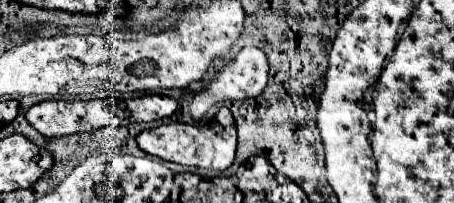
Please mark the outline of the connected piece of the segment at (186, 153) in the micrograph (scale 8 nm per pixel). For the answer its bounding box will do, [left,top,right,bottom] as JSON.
[136,108,236,170]

